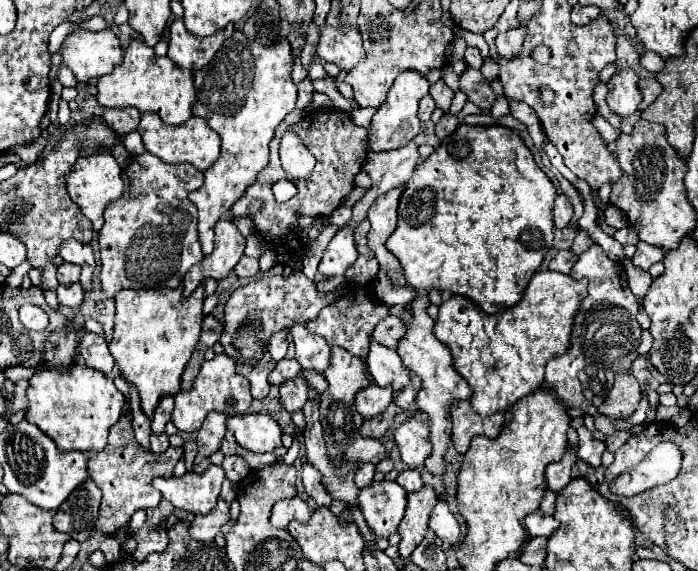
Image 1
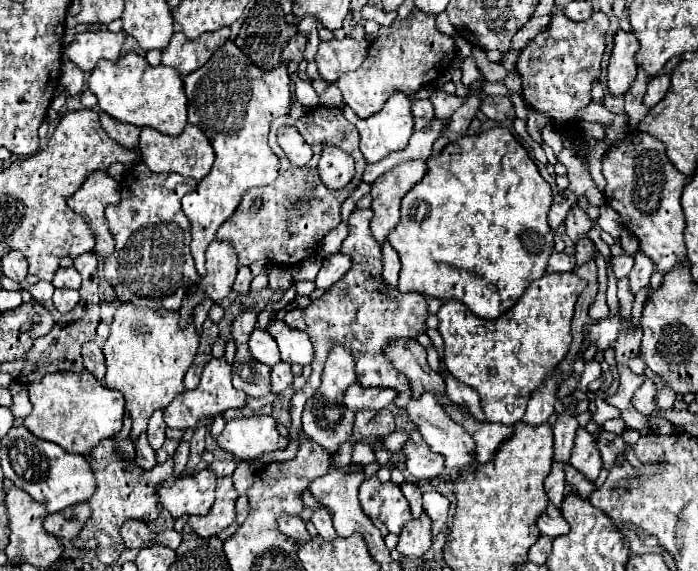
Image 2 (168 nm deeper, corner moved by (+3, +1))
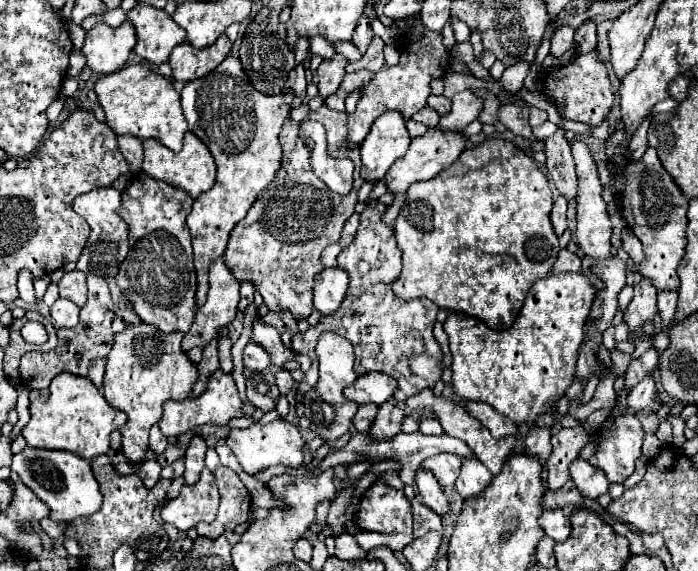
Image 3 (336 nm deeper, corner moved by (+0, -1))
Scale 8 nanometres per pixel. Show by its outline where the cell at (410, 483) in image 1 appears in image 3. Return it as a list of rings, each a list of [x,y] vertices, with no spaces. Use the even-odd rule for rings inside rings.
[[[415,498],[411,502],[413,506],[413,518],[415,518],[415,526],[413,526],[413,536],[419,538],[431,530],[441,532],[443,524],[441,524],[441,516],[431,512],[431,508],[427,508],[423,502],[419,502],[419,498]]]

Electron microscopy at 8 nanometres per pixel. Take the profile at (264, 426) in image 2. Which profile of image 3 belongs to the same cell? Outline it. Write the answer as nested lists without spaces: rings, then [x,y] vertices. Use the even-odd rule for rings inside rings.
[[[275,420],[269,424],[255,422],[245,430],[231,430],[231,434],[227,436],[227,446],[231,448],[231,452],[239,460],[243,472],[247,472],[251,476],[265,470],[265,468],[277,466],[277,464],[283,464],[289,468],[301,468],[305,462],[305,454],[303,454],[305,440],[299,434],[297,426],[287,420]]]

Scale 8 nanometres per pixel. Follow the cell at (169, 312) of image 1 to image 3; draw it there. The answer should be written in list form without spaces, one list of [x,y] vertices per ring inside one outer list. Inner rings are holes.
[[[129,324],[121,334],[115,334],[115,346],[107,356],[103,396],[113,408],[127,414],[127,424],[119,432],[123,454],[131,464],[145,460],[149,428],[159,422],[163,404],[167,400],[185,400],[199,376],[197,366],[181,350],[181,340],[183,336],[177,332],[163,334],[149,324]]]

